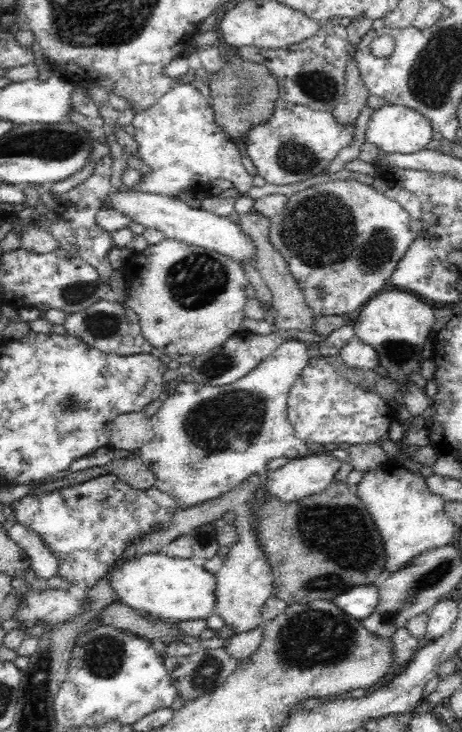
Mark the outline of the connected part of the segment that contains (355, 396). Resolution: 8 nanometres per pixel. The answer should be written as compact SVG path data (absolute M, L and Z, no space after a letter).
M324 357L311 359L299 372L287 396L287 416L300 440L328 447L377 443L394 421L394 410L382 397L340 376Z

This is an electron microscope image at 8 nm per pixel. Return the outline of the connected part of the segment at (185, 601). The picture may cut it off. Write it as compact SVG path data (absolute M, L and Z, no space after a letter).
M150 553L134 556L122 565L112 566L106 577L119 601L136 611L168 620L202 620L213 614L217 603L217 575L196 559L183 559Z

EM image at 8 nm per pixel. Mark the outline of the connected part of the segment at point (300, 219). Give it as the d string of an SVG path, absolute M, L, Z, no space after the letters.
M336 180L319 183L301 190L288 198L284 210L270 219L270 228L268 228L268 238L270 243L282 253L284 259L290 267L290 272L294 275L296 283L301 286L305 302L309 304L314 316L343 316L350 312L356 312L371 297L378 295L384 285L391 280L392 273L396 270L398 263L410 248L415 234L411 229L411 216L407 210L404 210L397 202L388 198L385 193L380 193L372 185L364 184L356 180Z

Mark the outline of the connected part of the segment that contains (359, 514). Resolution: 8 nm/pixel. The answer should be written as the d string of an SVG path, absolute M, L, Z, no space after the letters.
M332 481L325 491L301 498L297 501L283 501L274 497L268 496L268 493L264 492L264 484L260 484L255 490L255 496L250 500L250 507L252 510L251 522L255 527L255 536L259 539L259 548L266 557L267 563L270 564L273 572L273 594L276 597L284 600L287 604L292 604L295 601L298 603L306 604L307 601L316 599L333 600L335 596L346 592L348 586L354 586L354 584L374 584L376 582L376 570L378 568L384 568L382 572L386 571L386 557L383 550L383 540L378 532L377 526L370 516L365 504L360 500L357 493L352 491L345 481Z

